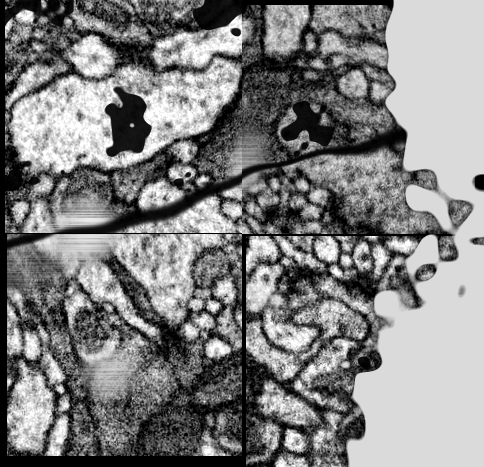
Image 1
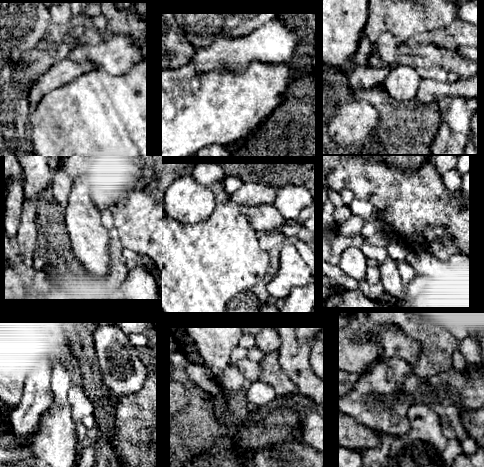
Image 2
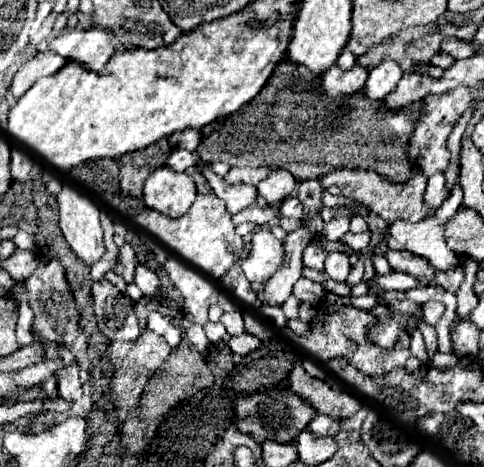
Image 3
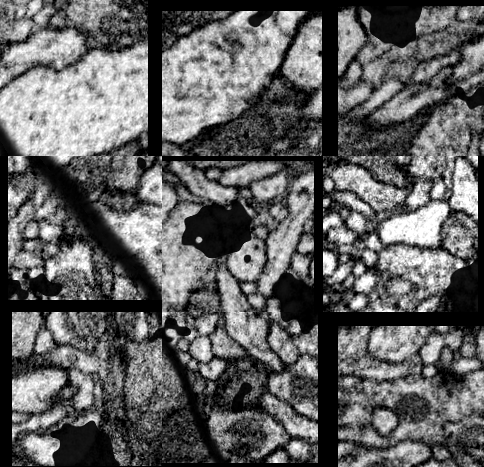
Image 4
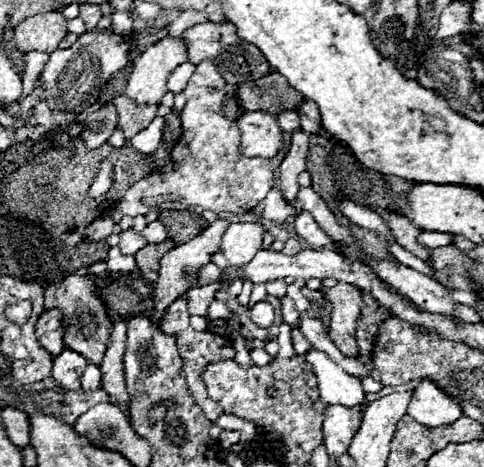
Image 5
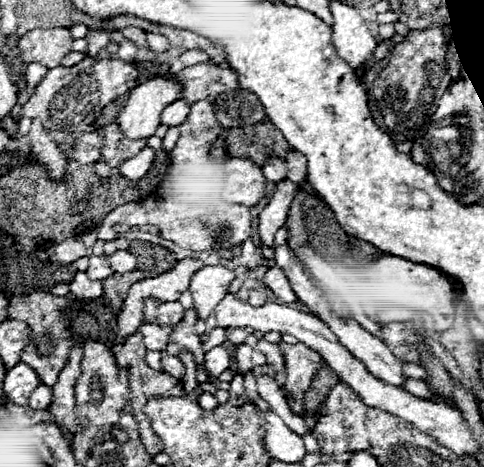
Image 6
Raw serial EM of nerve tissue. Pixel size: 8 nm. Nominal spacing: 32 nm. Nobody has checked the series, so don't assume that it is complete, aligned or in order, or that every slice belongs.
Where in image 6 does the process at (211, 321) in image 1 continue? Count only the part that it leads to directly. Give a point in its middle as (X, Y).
(98, 269)

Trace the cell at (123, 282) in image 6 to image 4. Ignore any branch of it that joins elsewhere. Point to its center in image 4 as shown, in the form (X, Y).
(223, 347)

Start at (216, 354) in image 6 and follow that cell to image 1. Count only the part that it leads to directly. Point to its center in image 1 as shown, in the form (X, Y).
(326, 248)

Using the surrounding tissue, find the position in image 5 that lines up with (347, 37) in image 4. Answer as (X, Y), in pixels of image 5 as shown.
(474, 220)

